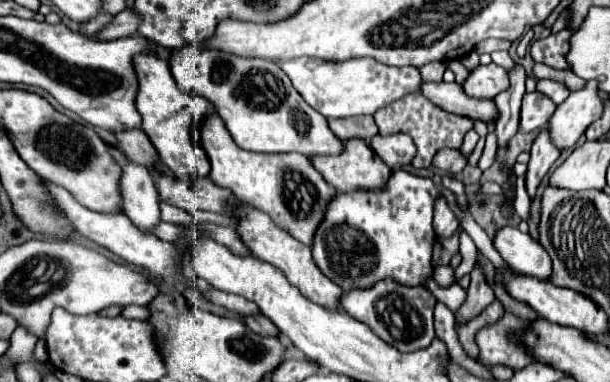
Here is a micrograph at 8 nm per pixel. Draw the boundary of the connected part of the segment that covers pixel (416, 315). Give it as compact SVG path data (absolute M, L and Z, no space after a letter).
M383 279L367 289L353 287L345 291L343 297L339 299L339 307L345 313L351 313L351 317L355 317L357 321L371 325L377 337L383 337L383 341L387 341L389 345L395 345L401 353L419 351L431 345L431 341L435 339L435 331L433 331L435 303L437 299L425 287L421 285L405 287L393 279Z

